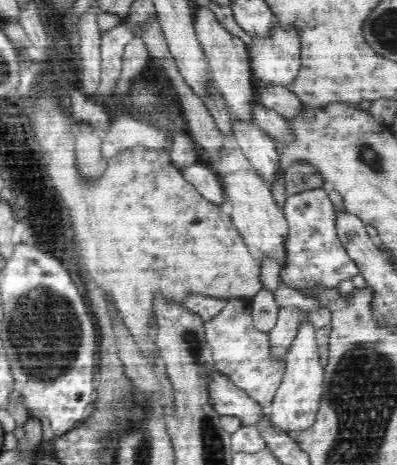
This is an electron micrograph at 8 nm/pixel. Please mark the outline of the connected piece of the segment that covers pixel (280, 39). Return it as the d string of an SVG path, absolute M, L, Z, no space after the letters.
M275 18L276 20L276 26L269 30L269 34L267 34L267 36L263 36L263 38L253 38L252 40L252 47L248 47L248 49L250 49L249 52L249 56L250 56L250 64L253 68L253 73L254 76L256 76L257 78L260 78L260 81L262 82L262 84L264 84L264 86L285 86L285 87L289 87L290 82L297 78L297 72L298 69L301 67L301 57L300 57L300 38L299 38L299 33L300 32L296 32L296 30L294 29L295 27L279 27L279 23L277 23L277 18Z

